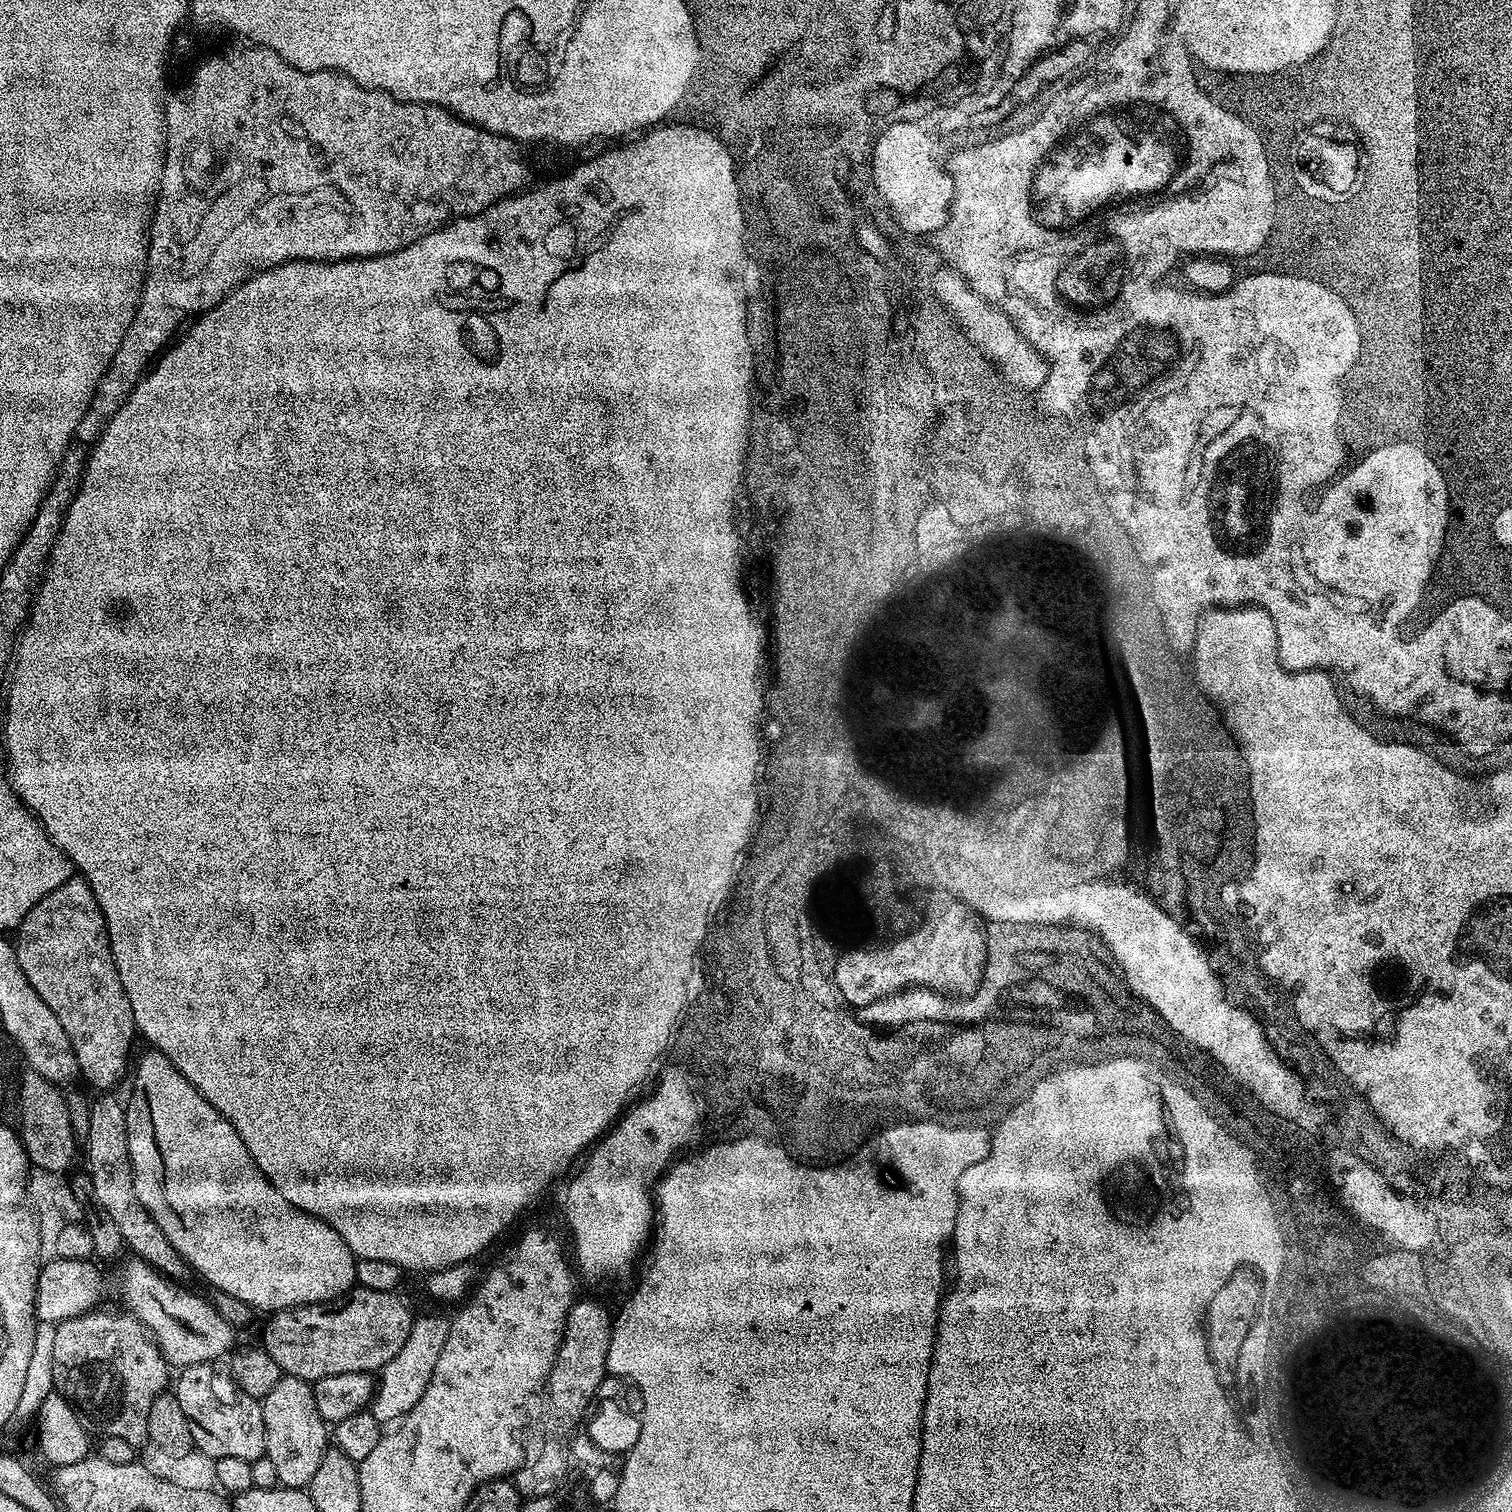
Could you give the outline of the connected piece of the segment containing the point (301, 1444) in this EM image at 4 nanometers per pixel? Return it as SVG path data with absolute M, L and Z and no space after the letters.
M281 1375L276 1386L263 1398L261 1405L265 1426L265 1455L277 1469L280 1484L296 1489L307 1487L328 1448L328 1426L318 1414L313 1385L296 1376Z

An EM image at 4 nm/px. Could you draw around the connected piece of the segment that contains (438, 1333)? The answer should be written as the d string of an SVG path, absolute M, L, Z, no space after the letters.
M436 1314L422 1317L419 1315L413 1321L406 1342L402 1344L398 1354L381 1371L377 1390L370 1405L371 1414L378 1422L381 1424L395 1423L403 1419L403 1416L417 1405L423 1391L429 1385L430 1375L434 1372L438 1355L445 1345L450 1324L451 1319L447 1315L444 1317Z

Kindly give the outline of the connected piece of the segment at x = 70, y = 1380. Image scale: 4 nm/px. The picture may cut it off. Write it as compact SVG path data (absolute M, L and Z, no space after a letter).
M100 1311L56 1325L53 1386L73 1408L85 1433L114 1436L124 1444L140 1446L148 1439L150 1408L156 1396L169 1387L170 1365L135 1316L111 1316Z

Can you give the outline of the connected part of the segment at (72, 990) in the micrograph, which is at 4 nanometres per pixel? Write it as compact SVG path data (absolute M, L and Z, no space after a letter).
M77 874L66 878L66 882L60 882L54 890L42 894L42 898L27 911L25 922L18 927L14 937L20 941L15 949L18 962L22 962L22 970L26 970L26 978L30 978L30 986L38 990L38 998L42 998L42 1002L54 1010L66 1034L70 1034L70 1042L74 1042L74 1050L78 1058L82 1058L86 1074L90 1074L90 1082L97 1086L127 1085L134 1064L132 1007L126 994L122 970L110 947L108 927L102 918L91 878Z

